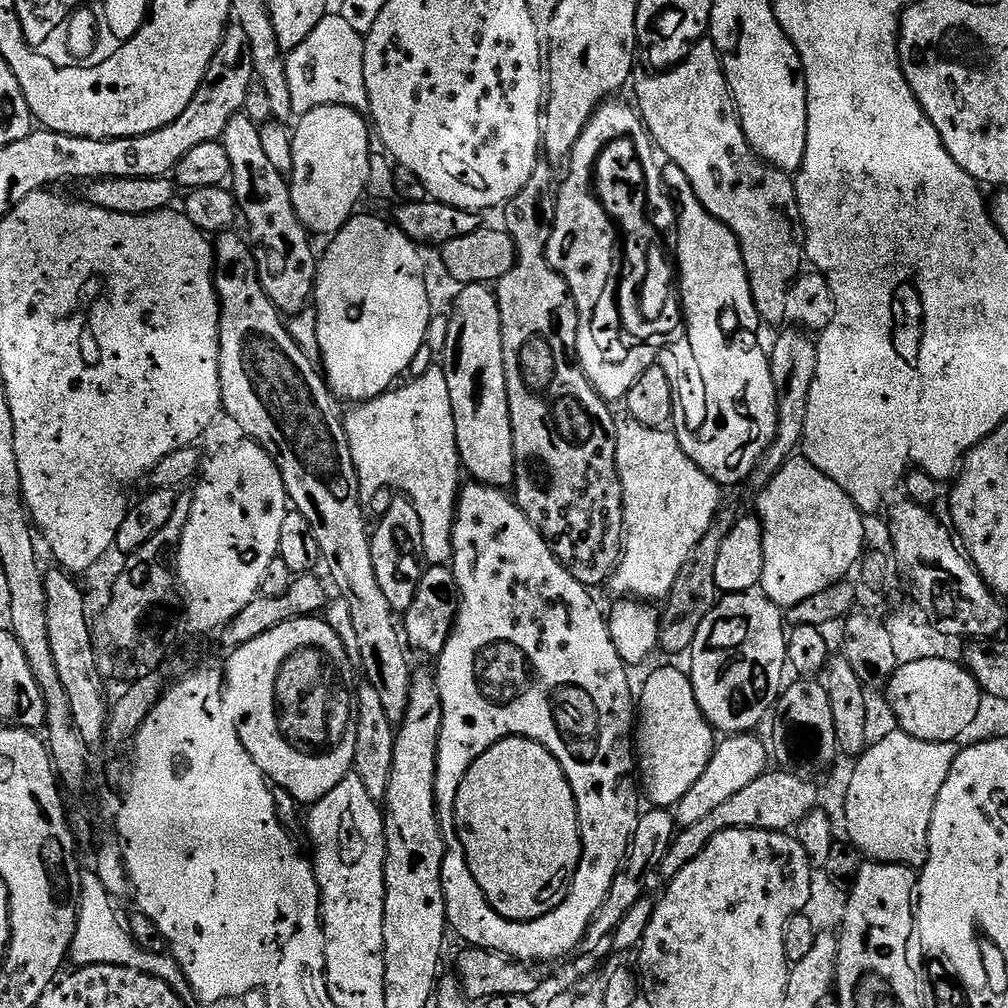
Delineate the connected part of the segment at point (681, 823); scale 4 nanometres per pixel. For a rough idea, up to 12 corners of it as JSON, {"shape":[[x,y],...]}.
{"shape":[[755,733],[721,739],[674,808],[689,828],[767,771]]}

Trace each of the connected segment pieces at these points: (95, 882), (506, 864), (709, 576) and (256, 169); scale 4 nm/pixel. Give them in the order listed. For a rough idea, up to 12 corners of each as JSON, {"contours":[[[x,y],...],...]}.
{"contours":[[[95,869],[80,878],[75,967],[116,965],[193,987],[170,954],[139,947]],[[508,736],[466,770],[456,832],[507,920],[564,901],[580,819],[562,766]],[[729,523],[712,525],[675,579],[659,647],[687,653],[716,604],[718,553]],[[259,125],[220,141],[263,290],[281,315],[315,291],[318,256]]]}

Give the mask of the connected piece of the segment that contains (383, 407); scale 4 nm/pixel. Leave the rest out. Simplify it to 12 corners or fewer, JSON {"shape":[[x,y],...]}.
{"shape":[[428,368],[343,417],[361,499],[407,495],[423,559],[452,558],[450,386]]}

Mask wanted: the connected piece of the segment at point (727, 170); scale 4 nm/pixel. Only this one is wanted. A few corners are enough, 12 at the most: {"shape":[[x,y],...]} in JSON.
{"shape":[[711,39],[637,84],[653,145],[736,235],[761,321],[806,260]]}

